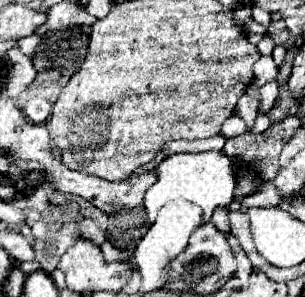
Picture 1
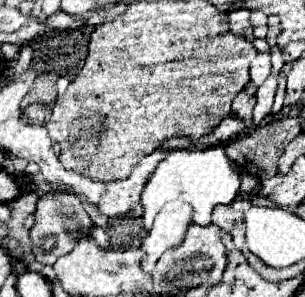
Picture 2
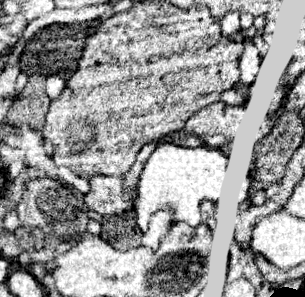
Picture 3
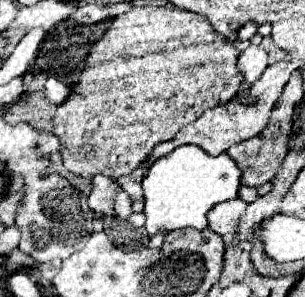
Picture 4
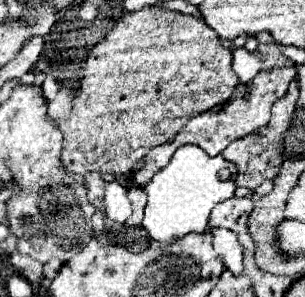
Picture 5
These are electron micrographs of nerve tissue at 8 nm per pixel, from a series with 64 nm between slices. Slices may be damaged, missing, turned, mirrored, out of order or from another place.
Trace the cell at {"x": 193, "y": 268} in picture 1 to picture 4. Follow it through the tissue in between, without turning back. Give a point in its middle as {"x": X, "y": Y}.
{"x": 166, "y": 283}

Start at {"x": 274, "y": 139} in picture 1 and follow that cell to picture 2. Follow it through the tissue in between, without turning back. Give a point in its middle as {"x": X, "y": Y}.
{"x": 257, "y": 154}

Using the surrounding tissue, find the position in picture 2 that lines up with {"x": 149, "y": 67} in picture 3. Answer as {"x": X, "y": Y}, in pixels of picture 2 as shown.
{"x": 154, "y": 69}

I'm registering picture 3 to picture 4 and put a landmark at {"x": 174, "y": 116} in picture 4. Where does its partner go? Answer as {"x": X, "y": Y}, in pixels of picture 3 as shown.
{"x": 166, "y": 113}

